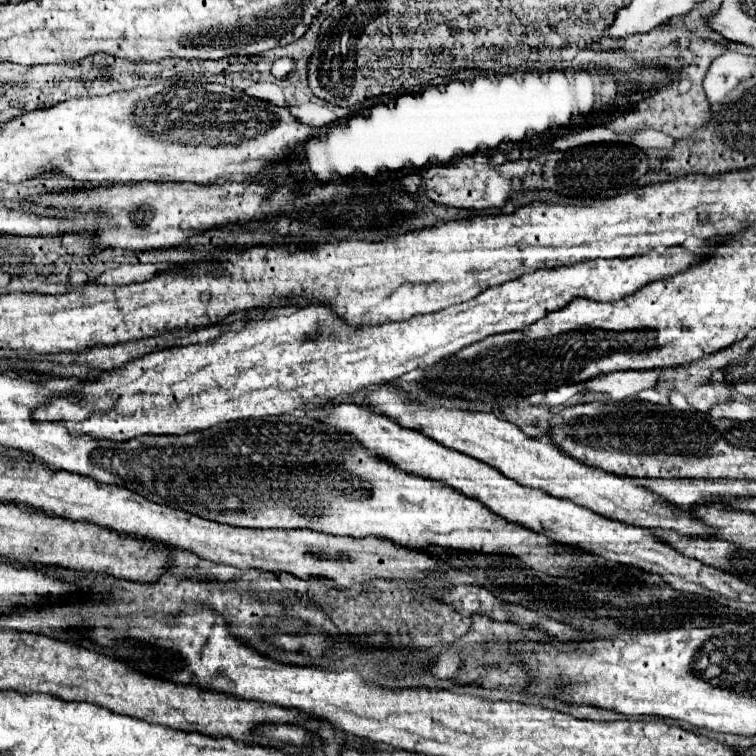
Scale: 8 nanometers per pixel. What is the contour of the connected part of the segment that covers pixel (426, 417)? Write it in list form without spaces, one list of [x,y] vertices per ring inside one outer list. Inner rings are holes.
[[[379,386],[373,388],[371,394],[367,394],[371,400],[371,408],[375,412],[381,412],[389,416],[391,420],[399,422],[403,428],[411,428],[417,432],[423,432],[425,436],[433,438],[435,442],[453,448],[457,452],[463,452],[475,460],[481,460],[493,468],[497,468],[501,474],[509,476],[511,480],[519,482],[521,486],[539,488],[547,492],[549,496],[571,500],[583,508],[589,508],[597,512],[599,516],[605,516],[609,520],[617,520],[631,526],[641,528],[661,528],[661,530],[673,530],[681,536],[715,536],[715,530],[695,516],[687,512],[687,508],[679,508],[665,498],[653,494],[647,488],[641,488],[633,484],[629,478],[619,478],[613,474],[607,474],[603,470],[593,470],[567,454],[559,452],[553,444],[543,444],[535,438],[527,438],[515,424],[495,418],[493,414],[481,414],[481,412],[463,412],[463,410],[445,410],[435,408],[427,410],[417,402],[405,400],[403,392],[397,392],[391,386]]]

